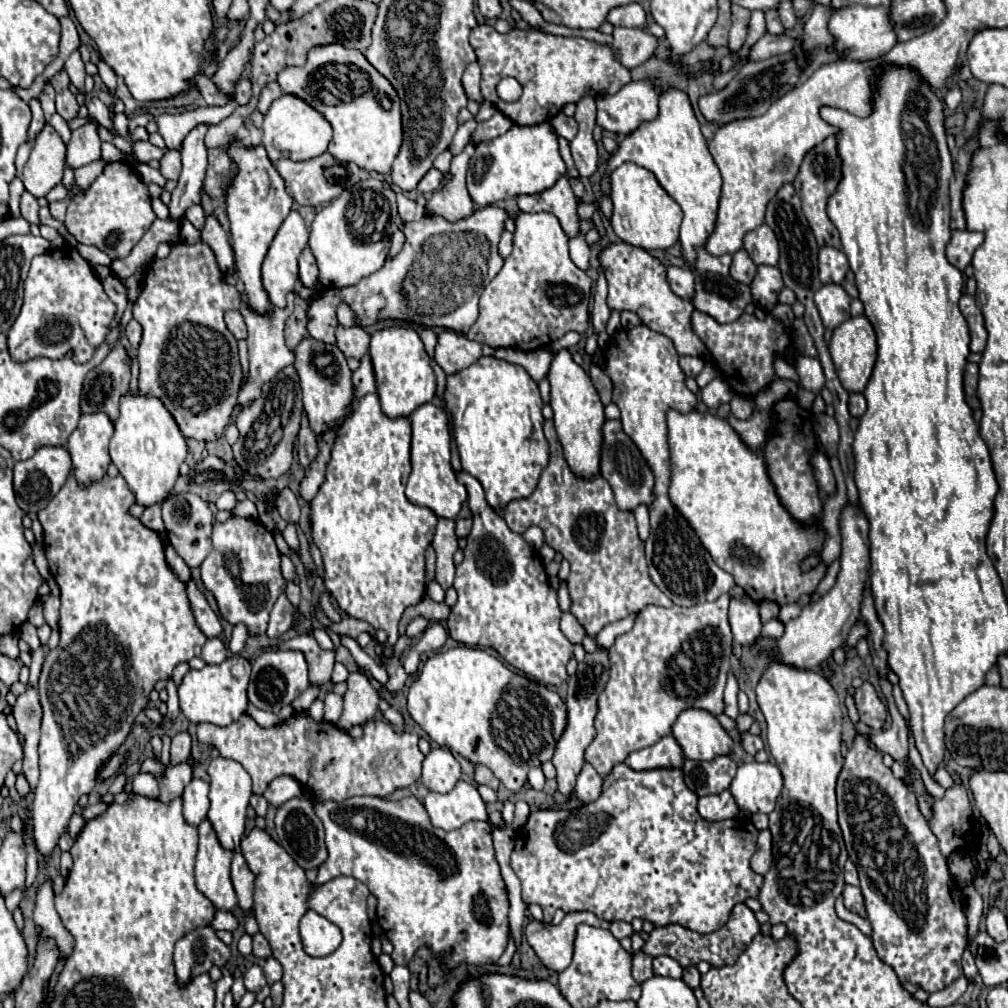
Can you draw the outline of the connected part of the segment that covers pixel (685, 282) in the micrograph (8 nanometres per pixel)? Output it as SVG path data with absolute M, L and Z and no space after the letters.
M668 266L666 268L666 280L670 284L670 290L678 294L680 298L690 300L692 298L692 288L694 288L694 274L688 268L678 268L678 266Z

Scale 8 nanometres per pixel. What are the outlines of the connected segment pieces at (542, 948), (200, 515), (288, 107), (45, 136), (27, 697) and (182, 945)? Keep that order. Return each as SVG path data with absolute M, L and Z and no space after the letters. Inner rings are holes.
M570 912L556 926L530 920L524 928L524 938L534 948L534 952L548 970L562 972L572 962L572 944L578 924L610 928L610 922L596 918L592 912Z
M190 492L170 496L162 504L162 520L164 520L166 532L168 532L168 540L174 546L176 554L188 564L188 568L198 568L212 550L212 540L210 538L212 538L214 514L210 512L208 502L200 500L200 496L190 494Z
M280 96L272 102L268 114L264 116L262 132L262 146L266 148L270 162L278 162L282 158L294 162L316 158L326 152L326 146L332 140L332 126L324 120L324 116L320 116L314 108L308 108L304 100L296 100L296 96Z
M46 124L40 136L36 138L36 144L24 166L24 188L36 198L46 196L56 184L60 184L64 162L66 146L62 138L56 134L56 130L50 124Z
M30 686L24 694L16 698L14 718L20 736L24 736L24 758L22 772L30 784L30 792L36 790L38 784L38 740L40 740L40 722L42 722L42 706L36 686Z
M210 926L196 928L184 934L176 942L174 950L174 966L176 976L182 984L186 984L192 976L208 972L214 966L224 966L230 958L230 948L218 940L216 932Z

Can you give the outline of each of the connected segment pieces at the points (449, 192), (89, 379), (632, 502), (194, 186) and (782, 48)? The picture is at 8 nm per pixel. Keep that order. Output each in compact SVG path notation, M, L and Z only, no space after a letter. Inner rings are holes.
M468 144L462 154L454 156L452 166L450 166L452 178L446 180L444 188L436 190L432 194L432 198L428 200L426 210L430 214L444 216L446 220L460 220L460 218L466 218L474 212L474 202L468 196L466 180L464 180L466 170L468 170L468 162L472 158L472 152L474 152L474 146Z
M114 346L100 366L88 372L82 390L82 412L104 412L112 422L118 418L120 398L128 392L130 358L122 346Z
M608 420L604 424L604 444L602 444L600 472L610 482L614 496L616 496L616 504L618 504L620 510L634 512L640 504L652 506L652 502L654 502L654 474L652 474L650 466L646 464L646 460L642 458L636 444L624 434L622 424L618 420Z
M198 124L182 142L182 174L172 192L172 202L168 204L171 220L183 216L190 206L202 204L202 184L206 176L206 130L206 124Z
M764 34L754 48L750 50L750 60L764 60L764 58L772 58L784 52L790 52L794 46L798 44L796 38L790 38L786 34L782 36L772 36L772 34Z

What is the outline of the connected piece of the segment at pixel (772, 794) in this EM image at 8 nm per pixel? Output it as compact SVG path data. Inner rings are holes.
M748 762L738 766L738 772L730 784L730 794L734 796L740 810L746 812L772 812L776 798L782 788L782 776L776 764Z

